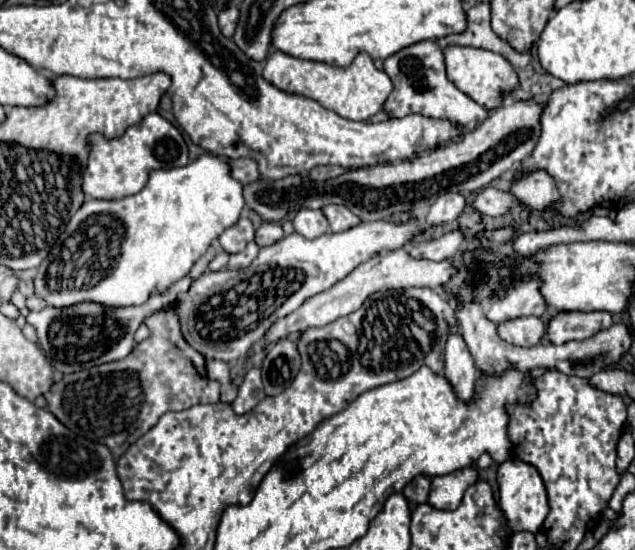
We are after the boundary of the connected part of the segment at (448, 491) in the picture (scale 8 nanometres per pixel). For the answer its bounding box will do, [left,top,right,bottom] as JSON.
[429,468,477,510]

